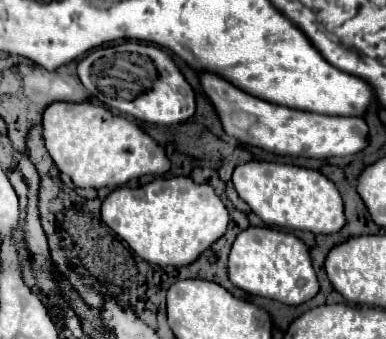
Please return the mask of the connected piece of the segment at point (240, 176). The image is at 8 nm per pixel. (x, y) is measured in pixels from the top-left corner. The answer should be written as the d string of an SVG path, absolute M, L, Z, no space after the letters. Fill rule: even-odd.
M250 161L234 169L232 183L240 199L244 199L266 225L276 225L292 231L310 231L314 235L320 235L336 233L346 223L340 193L336 185L320 171L286 163Z

